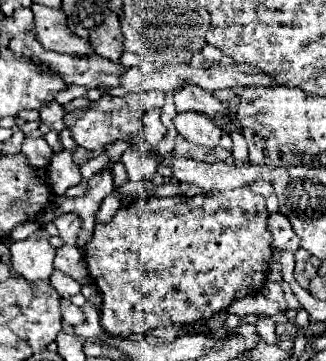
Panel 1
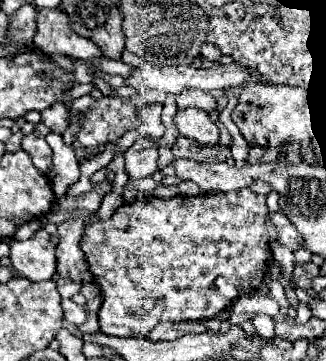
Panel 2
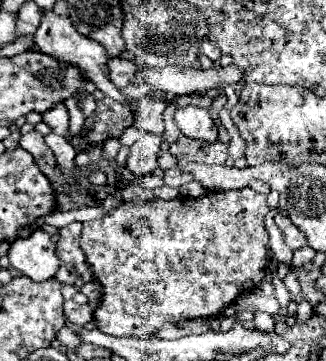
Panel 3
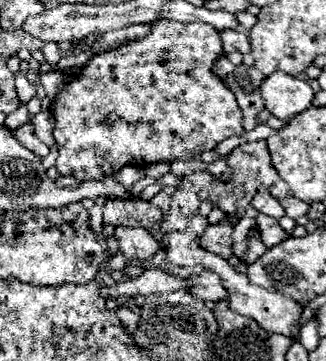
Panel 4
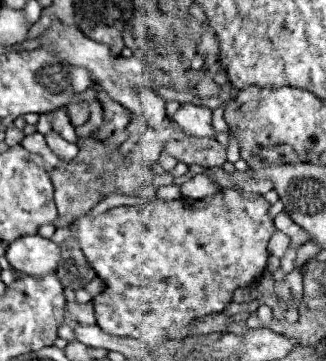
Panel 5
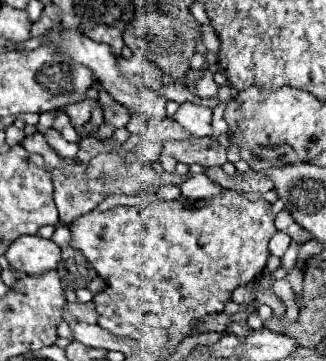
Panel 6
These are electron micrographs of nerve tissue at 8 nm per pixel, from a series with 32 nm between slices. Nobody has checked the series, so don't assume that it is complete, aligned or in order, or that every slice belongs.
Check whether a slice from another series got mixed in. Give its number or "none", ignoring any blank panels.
none

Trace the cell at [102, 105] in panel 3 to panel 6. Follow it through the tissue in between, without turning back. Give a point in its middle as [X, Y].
[117, 117]

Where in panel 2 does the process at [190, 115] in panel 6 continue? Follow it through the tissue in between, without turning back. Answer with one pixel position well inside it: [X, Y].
[197, 125]

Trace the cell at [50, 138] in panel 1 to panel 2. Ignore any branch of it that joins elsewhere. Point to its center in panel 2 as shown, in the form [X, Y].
[67, 170]

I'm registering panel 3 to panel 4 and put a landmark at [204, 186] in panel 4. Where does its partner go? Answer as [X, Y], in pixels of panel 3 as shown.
[123, 172]

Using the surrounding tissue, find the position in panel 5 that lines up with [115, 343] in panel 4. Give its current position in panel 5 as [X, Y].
[224, 23]

